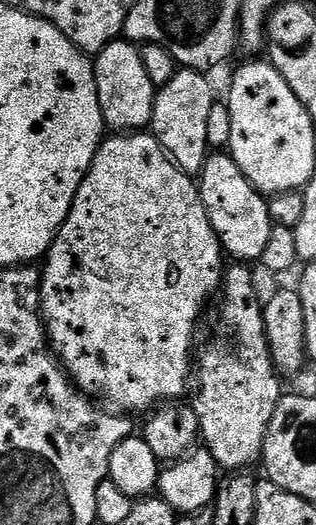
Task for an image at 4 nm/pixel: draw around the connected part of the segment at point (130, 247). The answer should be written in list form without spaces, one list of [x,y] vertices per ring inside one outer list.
[[[143,130],[132,132],[130,134],[108,135],[106,139],[104,139],[103,143],[99,145],[97,154],[93,158],[93,162],[87,171],[87,177],[85,177],[81,182],[81,186],[73,198],[73,206],[69,210],[69,214],[65,218],[65,222],[62,226],[60,226],[58,234],[55,235],[54,240],[52,240],[51,247],[47,250],[47,255],[45,257],[45,263],[47,263],[47,265],[42,265],[41,268],[41,279],[39,282],[39,306],[43,314],[43,327],[47,334],[49,347],[52,353],[54,353],[57,357],[63,371],[71,377],[72,381],[74,381],[74,383],[78,385],[82,391],[88,394],[96,394],[95,392],[100,392],[100,394],[108,400],[108,402],[106,401],[108,405],[114,406],[116,409],[122,410],[127,414],[136,414],[135,412],[143,411],[143,413],[146,413],[148,410],[154,409],[160,402],[180,399],[180,397],[184,395],[182,392],[185,391],[186,388],[188,391],[189,377],[193,372],[193,344],[191,348],[191,335],[195,332],[195,322],[199,318],[203,303],[210,298],[211,291],[213,291],[214,288],[216,291],[216,289],[220,287],[221,268],[219,272],[219,263],[221,263],[222,260],[225,260],[225,253],[223,249],[219,247],[219,239],[213,230],[213,226],[209,222],[209,214],[205,214],[205,206],[201,202],[201,194],[199,193],[196,181],[192,179],[192,177],[186,176],[185,173],[183,173],[183,171],[181,171],[181,169],[174,164],[171,157],[168,156],[163,147],[159,145],[159,139],[157,139],[155,135],[148,134]]]

